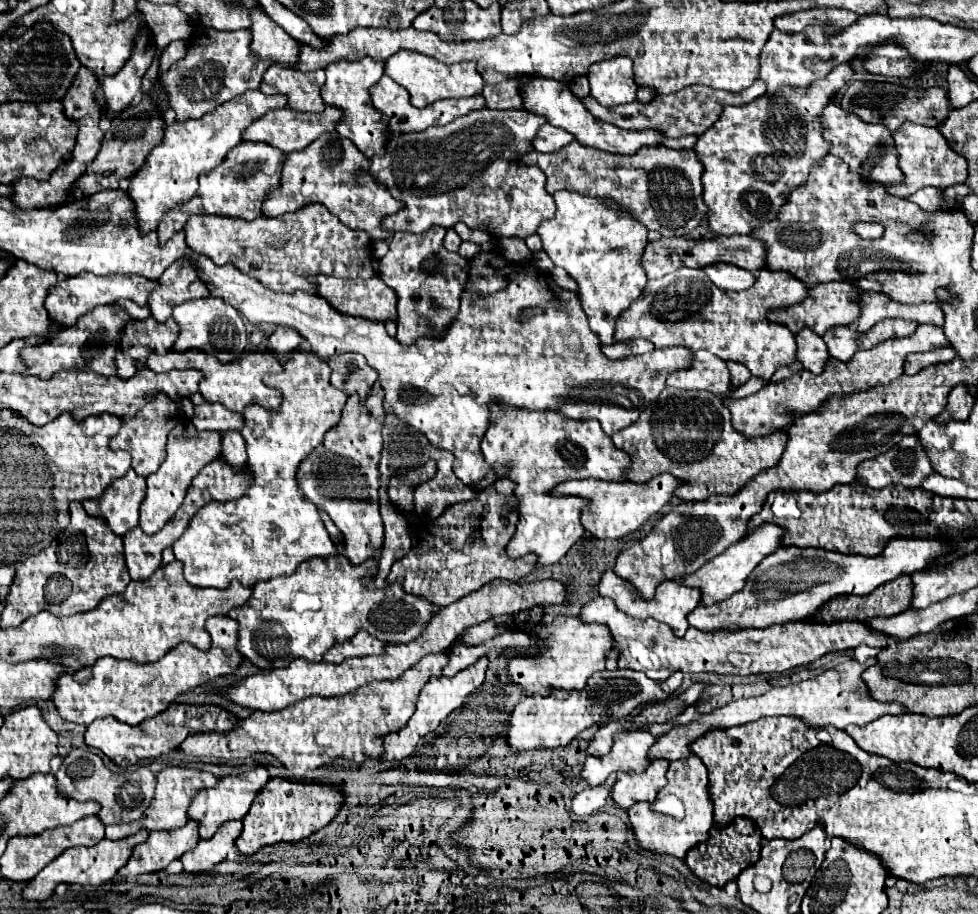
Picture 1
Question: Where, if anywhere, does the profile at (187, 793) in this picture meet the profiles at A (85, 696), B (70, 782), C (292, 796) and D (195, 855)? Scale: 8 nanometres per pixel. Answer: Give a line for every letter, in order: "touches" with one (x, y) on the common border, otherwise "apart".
A: apart
B: touches (143, 812)
C: apart
D: apart

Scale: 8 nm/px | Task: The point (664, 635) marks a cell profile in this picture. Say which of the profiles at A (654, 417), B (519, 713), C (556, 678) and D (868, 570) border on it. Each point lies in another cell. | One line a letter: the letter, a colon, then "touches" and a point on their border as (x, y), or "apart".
A: apart
B: touches (664, 679)
C: touches (600, 624)
D: touches (745, 629)

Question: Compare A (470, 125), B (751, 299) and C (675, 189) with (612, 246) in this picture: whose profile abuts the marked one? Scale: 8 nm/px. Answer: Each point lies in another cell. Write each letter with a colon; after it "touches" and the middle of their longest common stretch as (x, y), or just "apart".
A: touches (552, 215)
B: touches (622, 313)
C: touches (606, 201)

